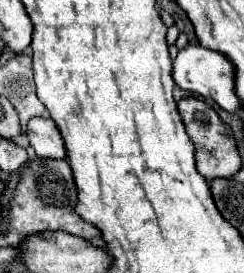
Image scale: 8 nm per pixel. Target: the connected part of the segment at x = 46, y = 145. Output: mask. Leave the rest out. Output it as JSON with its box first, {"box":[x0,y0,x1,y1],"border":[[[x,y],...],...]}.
{"box":[26,118,66,158],"border":[[[30,118],[26,136],[40,158],[66,158],[62,136],[50,118]]]}

